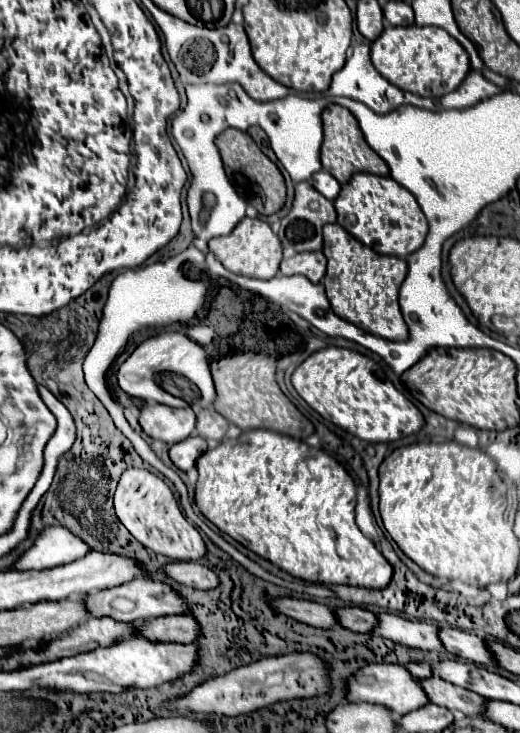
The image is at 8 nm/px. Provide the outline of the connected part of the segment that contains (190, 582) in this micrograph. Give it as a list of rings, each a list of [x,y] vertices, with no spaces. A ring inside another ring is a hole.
[[[195,561],[167,563],[167,565],[163,565],[163,573],[169,579],[173,579],[181,585],[187,585],[187,587],[195,587],[195,589],[213,589],[219,583],[215,573],[209,567],[195,563]]]

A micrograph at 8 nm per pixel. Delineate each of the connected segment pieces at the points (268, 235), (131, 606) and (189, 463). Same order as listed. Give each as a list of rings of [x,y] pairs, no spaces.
[[[243,217],[229,235],[211,239],[209,249],[223,263],[225,269],[229,269],[229,271],[233,271],[237,275],[269,279],[269,277],[275,277],[279,273],[281,243],[279,243],[279,237],[271,231],[271,227],[261,219]]]
[[[133,579],[129,583],[123,583],[119,587],[103,589],[97,593],[83,595],[83,605],[89,613],[89,617],[101,619],[111,617],[121,623],[133,623],[133,621],[145,621],[155,619],[163,615],[181,615],[181,603],[177,603],[177,595],[173,595],[173,589],[159,581],[147,581],[147,579]]]
[[[191,435],[175,443],[169,451],[169,457],[181,471],[189,471],[195,467],[195,461],[203,451],[207,451],[207,441],[199,435]]]

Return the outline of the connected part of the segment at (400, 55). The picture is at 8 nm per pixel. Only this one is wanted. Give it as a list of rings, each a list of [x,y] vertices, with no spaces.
[[[387,25],[383,33],[371,43],[369,51],[373,67],[395,87],[421,95],[439,99],[459,87],[459,83],[469,73],[469,57],[461,51],[461,45],[439,27],[393,27]]]

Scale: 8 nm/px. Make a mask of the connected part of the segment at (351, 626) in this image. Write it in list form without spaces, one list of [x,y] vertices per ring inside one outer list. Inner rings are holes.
[[[337,607],[333,609],[337,615],[337,625],[341,623],[343,629],[349,629],[349,631],[363,631],[367,633],[371,629],[371,621],[373,621],[373,613],[367,611],[367,609],[361,609],[361,607]]]

